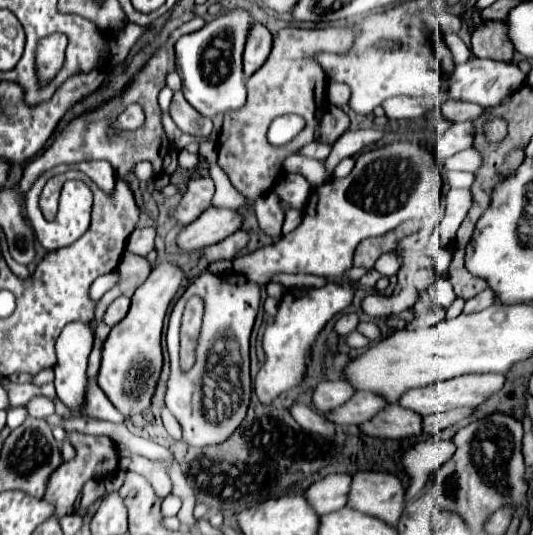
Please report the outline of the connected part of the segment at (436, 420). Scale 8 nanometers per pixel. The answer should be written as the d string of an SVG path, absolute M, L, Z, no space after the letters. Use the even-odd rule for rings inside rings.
M458 407L454 411L446 411L446 413L438 413L438 415L428 415L424 417L424 431L426 433L442 433L444 429L468 419L476 409L466 409L466 407Z

